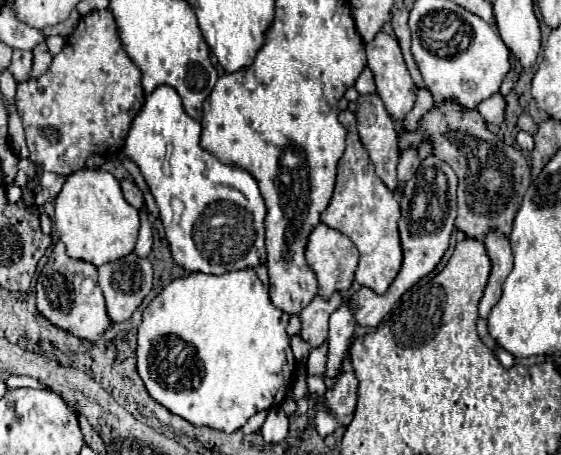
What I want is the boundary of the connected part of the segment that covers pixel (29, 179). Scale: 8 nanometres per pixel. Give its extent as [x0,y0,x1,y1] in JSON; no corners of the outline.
[16,158,64,206]

